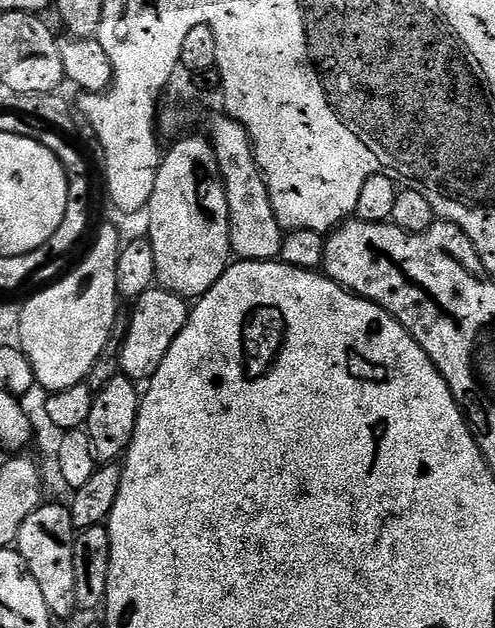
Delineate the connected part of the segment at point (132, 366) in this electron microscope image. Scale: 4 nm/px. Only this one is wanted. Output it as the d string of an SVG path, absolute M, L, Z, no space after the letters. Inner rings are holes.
M160 288L143 292L143 296L135 299L132 306L133 315L129 318L125 339L121 342L119 370L131 381L145 384L155 376L155 372L159 372L159 364L163 364L163 359L167 357L171 344L175 344L175 336L183 332L189 319L191 306L186 299L180 298L175 292Z

